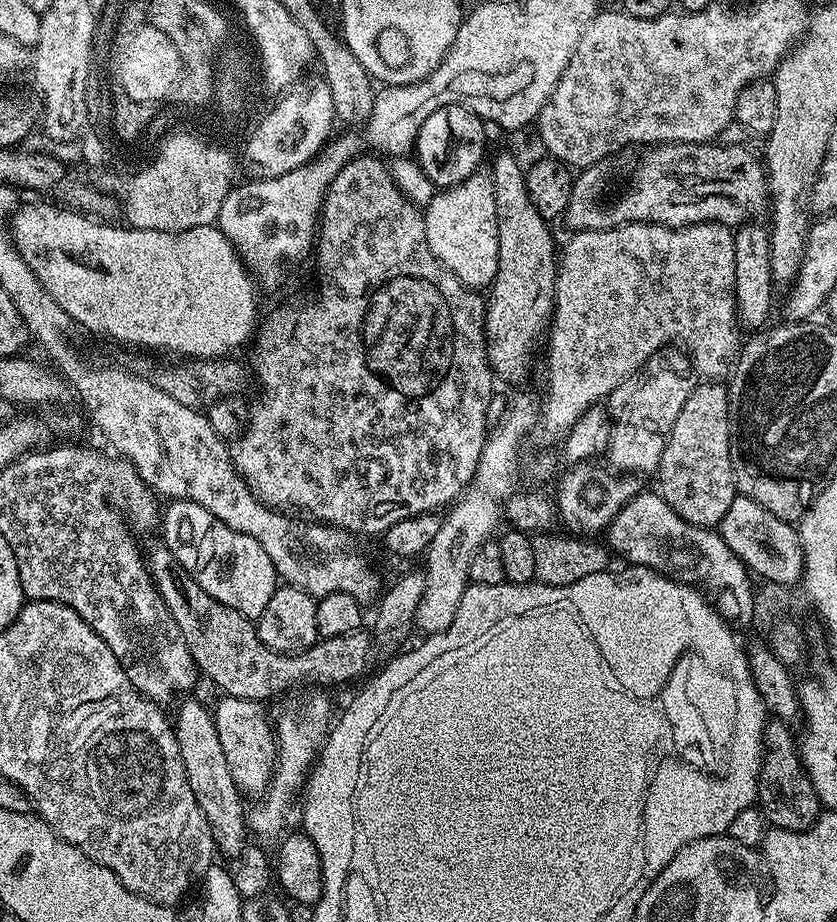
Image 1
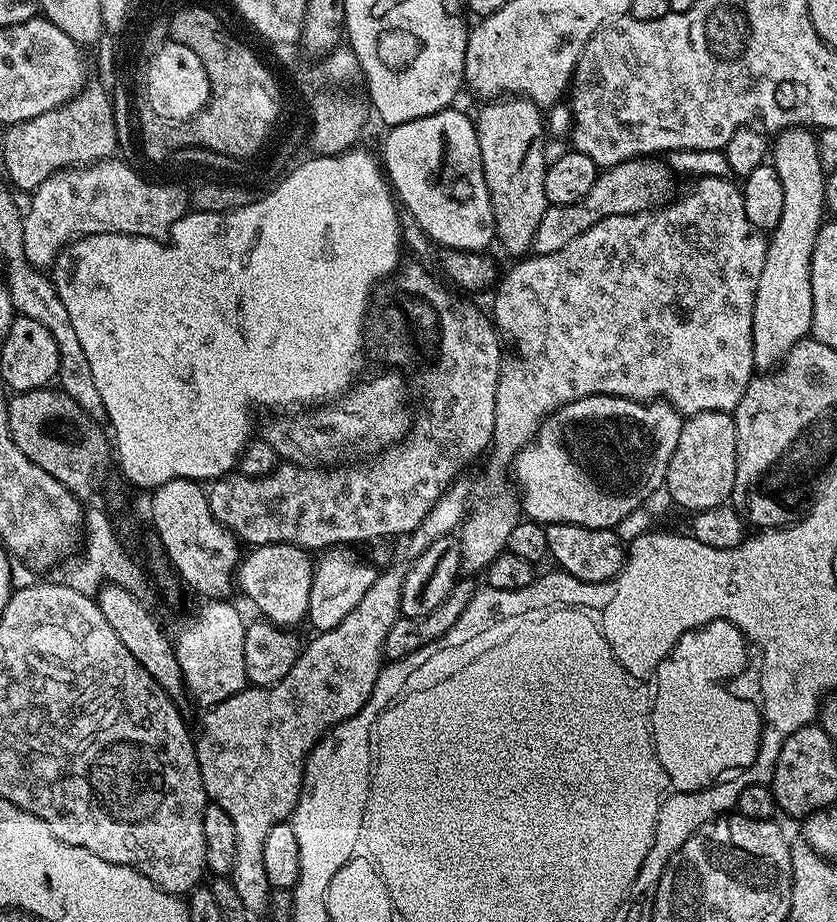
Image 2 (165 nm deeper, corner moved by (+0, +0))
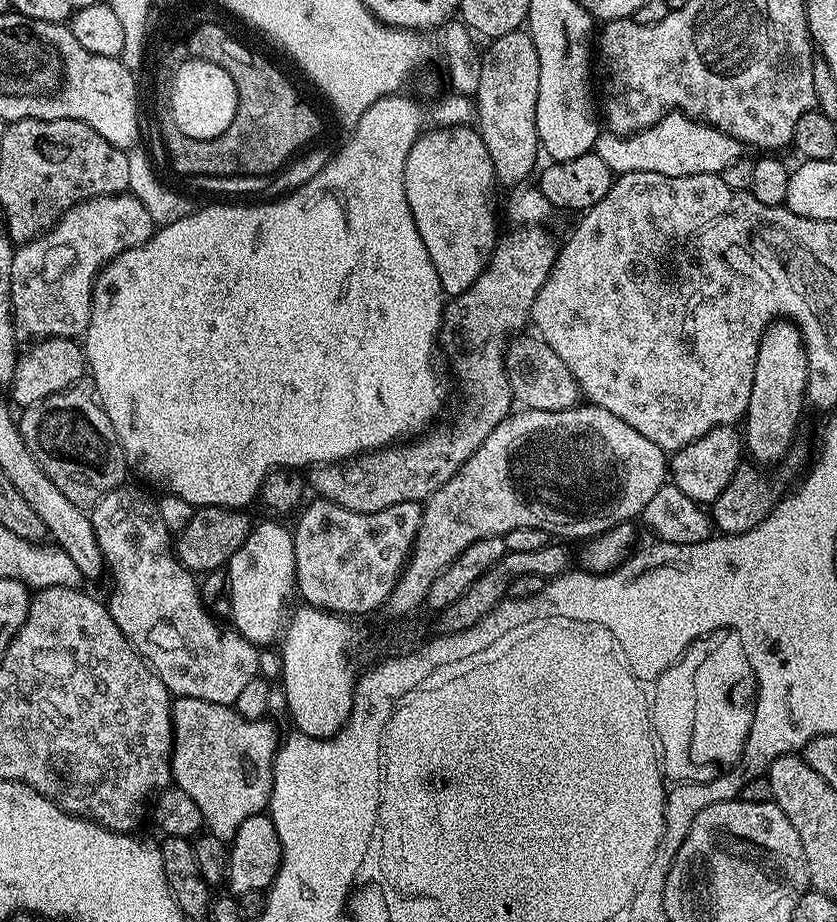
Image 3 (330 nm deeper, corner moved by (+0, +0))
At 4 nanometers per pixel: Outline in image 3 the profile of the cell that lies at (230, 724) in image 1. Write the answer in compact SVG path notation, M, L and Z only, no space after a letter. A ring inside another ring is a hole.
M128 487L110 490L90 512L107 575L112 575L112 593L106 599L108 613L173 697L202 698L215 704L235 705L246 682L257 679L259 672L256 671L260 668L257 645L240 635L235 627L223 628L207 612L197 577L180 563L175 554L173 537L162 522L157 501L136 488Z

